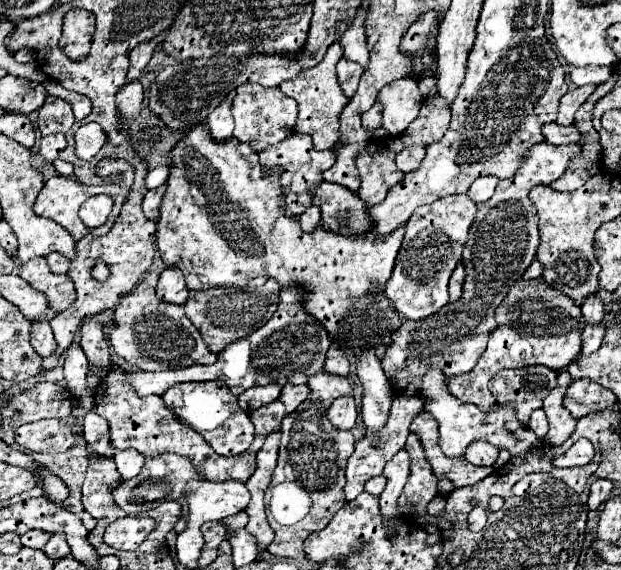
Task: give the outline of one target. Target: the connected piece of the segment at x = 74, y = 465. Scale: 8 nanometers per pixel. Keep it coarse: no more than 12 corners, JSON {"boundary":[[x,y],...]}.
{"boundary":[[85,441],[57,455],[29,455],[65,481],[65,509],[87,529],[95,519],[81,505],[89,463]]}

